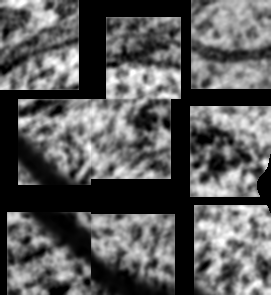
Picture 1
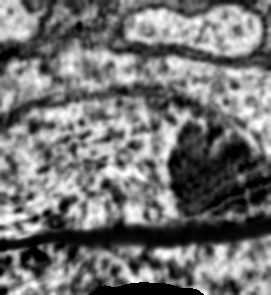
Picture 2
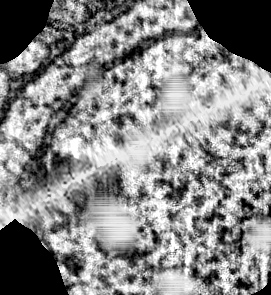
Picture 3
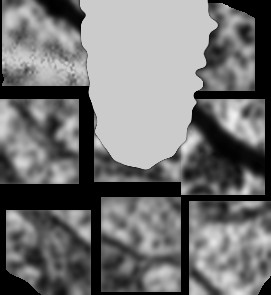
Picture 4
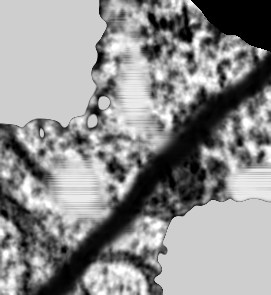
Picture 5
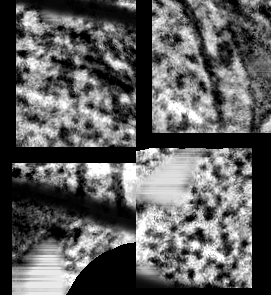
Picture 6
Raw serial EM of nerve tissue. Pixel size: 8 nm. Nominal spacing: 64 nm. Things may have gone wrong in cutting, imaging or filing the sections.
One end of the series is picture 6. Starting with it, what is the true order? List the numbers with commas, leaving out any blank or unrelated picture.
6, 2, 3, 5, 4, 1

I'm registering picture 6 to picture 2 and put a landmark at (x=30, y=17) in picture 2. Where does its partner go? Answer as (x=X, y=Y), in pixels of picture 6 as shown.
(x=267, y=29)

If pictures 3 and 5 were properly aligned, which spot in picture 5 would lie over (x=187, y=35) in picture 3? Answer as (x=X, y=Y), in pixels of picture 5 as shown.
(x=11, y=131)

